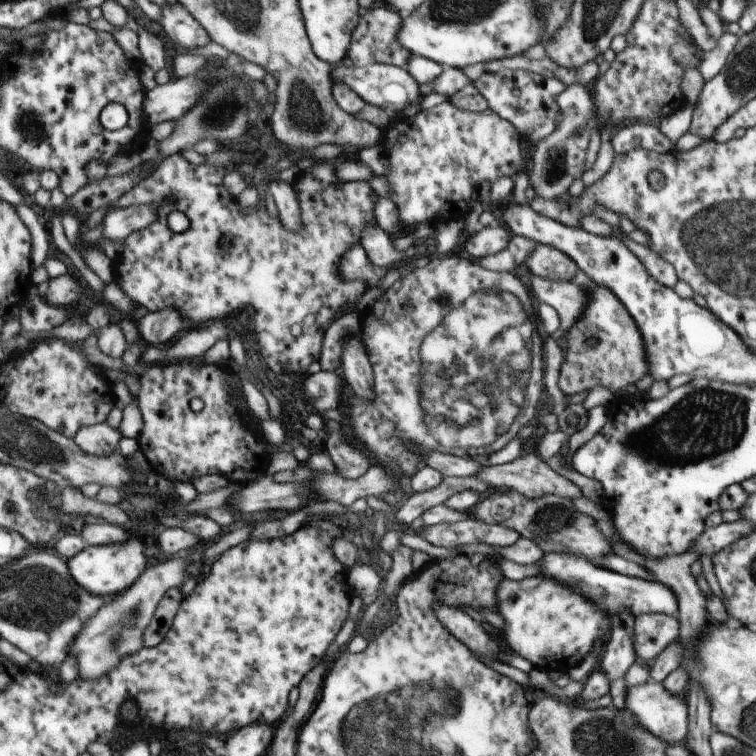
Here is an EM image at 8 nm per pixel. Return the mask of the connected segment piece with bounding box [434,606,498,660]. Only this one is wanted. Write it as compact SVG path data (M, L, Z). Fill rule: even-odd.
M434 606L434 614L450 634L454 634L460 642L466 642L470 650L476 650L482 658L494 658L494 652L498 650L496 642L484 632L484 628L474 622L464 612L456 610L454 606Z

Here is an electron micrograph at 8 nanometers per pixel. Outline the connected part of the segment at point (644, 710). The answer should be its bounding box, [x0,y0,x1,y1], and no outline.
[626,680,688,745]

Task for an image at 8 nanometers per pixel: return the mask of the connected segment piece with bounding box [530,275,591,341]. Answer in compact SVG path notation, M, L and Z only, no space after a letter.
M532 275L531 281L530 292L538 298L538 303L545 302L558 313L560 327L549 335L558 341L582 318L588 300L591 300L588 298L588 286L574 284L574 282L544 280L536 275Z

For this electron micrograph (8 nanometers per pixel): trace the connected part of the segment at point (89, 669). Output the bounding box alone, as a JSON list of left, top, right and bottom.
[71,556,187,680]

